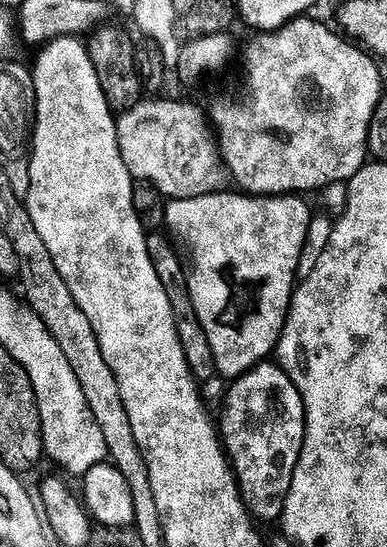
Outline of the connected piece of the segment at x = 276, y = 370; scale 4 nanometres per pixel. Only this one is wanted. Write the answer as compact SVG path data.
M276 362L258 364L244 376L235 377L231 384L232 389L224 400L224 424L232 439L231 451L234 453L234 464L242 481L243 491L249 497L253 496L250 504L257 517L260 515L264 520L279 521L284 515L286 498L300 465L300 455L304 453L304 440L308 437L308 415L304 409L304 399L298 386Z

